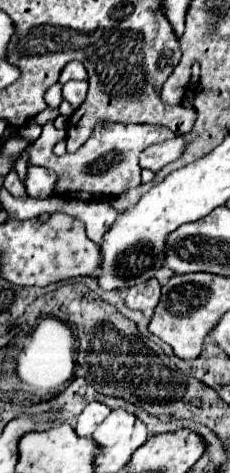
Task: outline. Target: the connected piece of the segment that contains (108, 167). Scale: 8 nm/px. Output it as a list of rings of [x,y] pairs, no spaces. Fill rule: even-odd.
[[[53,121],[43,127],[42,134],[29,147],[27,165],[49,167],[59,175],[59,195],[71,197],[87,197],[87,199],[109,199],[117,197],[121,191],[141,185],[141,169],[137,165],[137,157],[141,149],[177,137],[171,129],[157,125],[121,125],[121,123],[97,123],[93,135],[79,147],[79,151],[71,155],[53,155],[54,145],[66,138],[66,130],[57,129]]]

